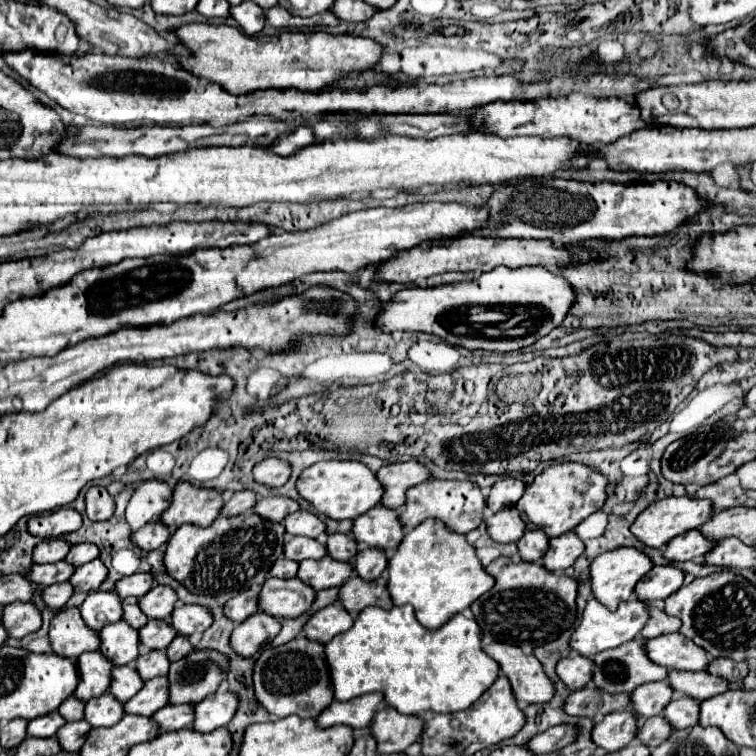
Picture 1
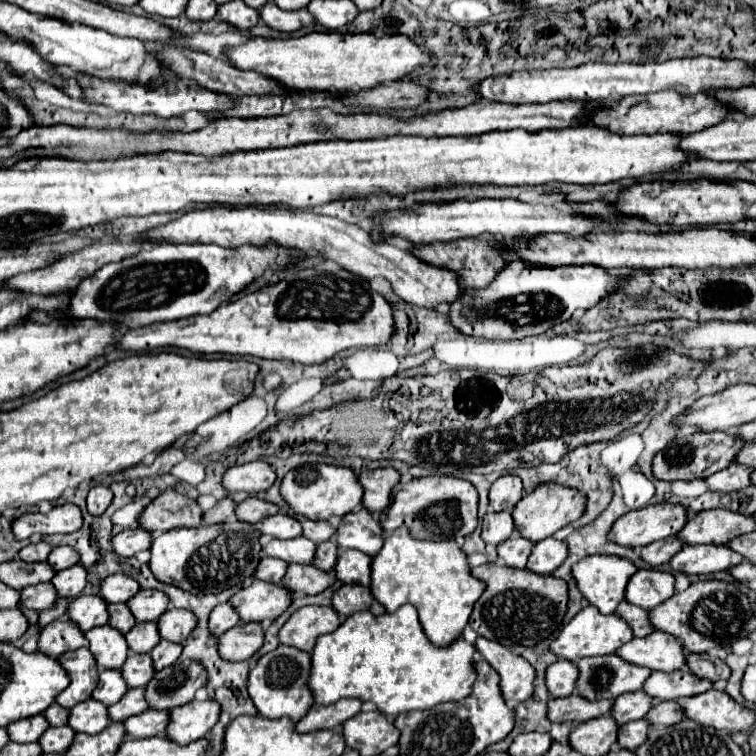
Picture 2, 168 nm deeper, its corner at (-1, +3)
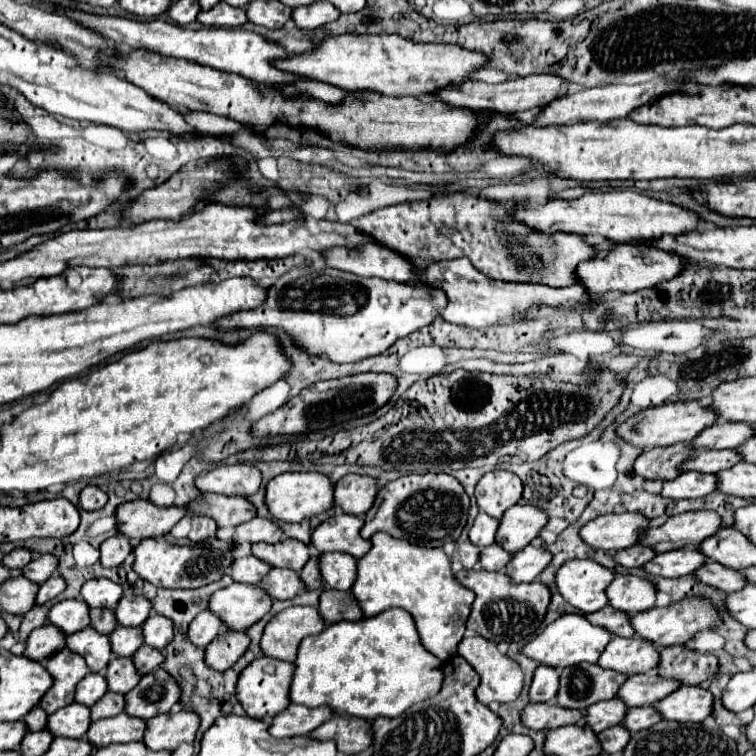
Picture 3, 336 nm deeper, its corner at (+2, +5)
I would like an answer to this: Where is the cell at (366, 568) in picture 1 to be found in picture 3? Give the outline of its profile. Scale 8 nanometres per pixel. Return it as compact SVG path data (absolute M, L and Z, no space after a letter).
M342 552L320 554L320 574L322 580L334 590L350 590L356 576L356 560L352 556L342 556Z

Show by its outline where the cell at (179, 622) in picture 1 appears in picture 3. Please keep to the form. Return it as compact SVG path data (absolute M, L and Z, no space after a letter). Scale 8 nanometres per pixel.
M152 614L150 618L146 618L146 622L142 624L142 634L144 634L144 644L158 648L158 650L164 650L166 644L170 644L170 640L174 638L170 620L158 614Z

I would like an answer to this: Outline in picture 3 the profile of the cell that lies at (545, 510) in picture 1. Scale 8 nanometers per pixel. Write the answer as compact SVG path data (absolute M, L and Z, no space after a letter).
M516 504L504 512L496 530L496 542L506 552L514 554L540 534L542 524L546 524L546 516L542 516L538 508L530 504Z

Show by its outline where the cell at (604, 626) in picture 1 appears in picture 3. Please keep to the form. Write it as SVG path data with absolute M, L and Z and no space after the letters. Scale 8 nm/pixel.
M564 614L558 620L554 620L552 624L548 624L532 642L528 642L526 646L520 648L520 652L526 658L538 660L538 664L562 670L566 666L576 666L580 662L598 662L598 656L604 652L606 644L610 642L610 632L606 632L604 628L592 626L586 616L582 614Z

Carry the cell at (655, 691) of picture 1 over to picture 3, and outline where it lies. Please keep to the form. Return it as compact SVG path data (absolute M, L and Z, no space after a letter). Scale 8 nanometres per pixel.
M618 698L614 700L606 700L606 702L598 702L592 704L590 708L584 710L586 714L586 724L592 728L594 734L600 734L602 730L620 724L622 716L626 714L626 704L622 704Z

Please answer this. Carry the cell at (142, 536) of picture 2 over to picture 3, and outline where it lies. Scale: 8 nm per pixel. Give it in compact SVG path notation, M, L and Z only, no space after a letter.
M112 536L112 538L106 538L102 544L100 544L100 564L104 568L114 568L114 566L120 566L126 556L132 552L132 544L130 540L126 540L124 536Z

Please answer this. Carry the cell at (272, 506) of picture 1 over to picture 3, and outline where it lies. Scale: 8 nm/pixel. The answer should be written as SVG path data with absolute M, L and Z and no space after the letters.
M200 494L196 500L184 506L194 512L194 516L210 516L216 520L218 528L238 526L256 516L256 508L244 496L220 496L220 494Z

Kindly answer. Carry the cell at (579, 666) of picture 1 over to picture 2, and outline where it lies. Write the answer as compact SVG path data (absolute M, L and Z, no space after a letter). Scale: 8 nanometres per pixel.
M557 660L547 668L547 688L553 698L559 696L569 696L577 688L577 678L579 678L579 668L575 662L565 662Z

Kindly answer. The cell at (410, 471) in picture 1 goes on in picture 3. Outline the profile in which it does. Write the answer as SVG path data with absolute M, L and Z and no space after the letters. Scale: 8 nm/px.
M346 474L334 484L334 508L344 514L364 516L378 494L376 480L360 474Z

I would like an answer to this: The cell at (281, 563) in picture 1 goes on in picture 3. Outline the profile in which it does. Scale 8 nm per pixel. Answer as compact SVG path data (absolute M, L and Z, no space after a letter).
M242 556L242 558L234 558L230 576L234 578L234 582L258 584L258 580L262 580L262 576L268 570L270 570L270 566L262 564L262 560L258 560L256 556Z

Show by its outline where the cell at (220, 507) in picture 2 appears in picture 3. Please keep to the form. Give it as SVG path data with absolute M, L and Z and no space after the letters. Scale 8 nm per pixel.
M198 516L198 518L192 518L192 530L188 534L188 538L192 542L204 542L208 538L214 538L216 534L216 524L214 520L210 520L208 516Z

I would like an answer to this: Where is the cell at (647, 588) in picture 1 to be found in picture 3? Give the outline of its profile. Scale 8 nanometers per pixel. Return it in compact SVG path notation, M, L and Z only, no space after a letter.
M616 576L612 584L606 588L606 596L612 608L632 616L654 606L656 590L646 578Z

